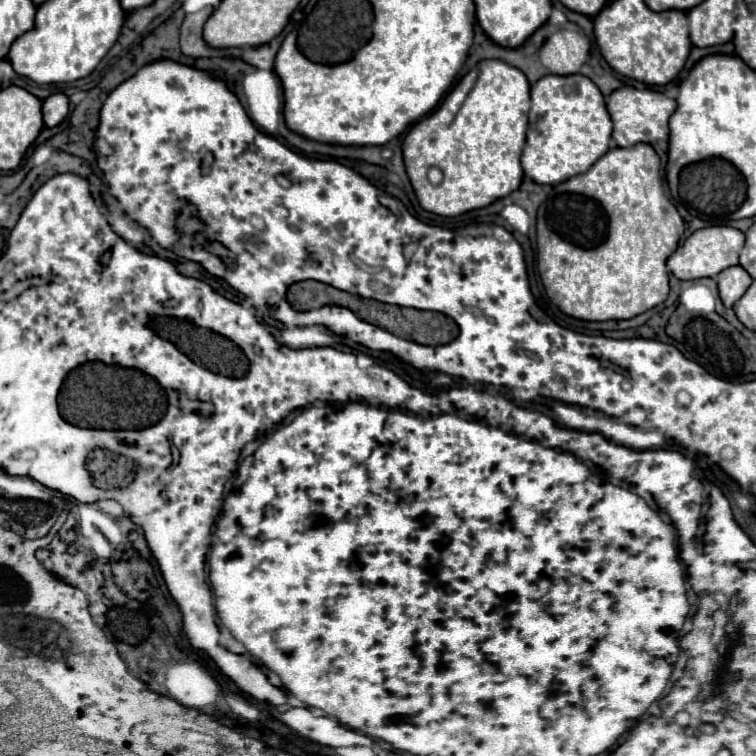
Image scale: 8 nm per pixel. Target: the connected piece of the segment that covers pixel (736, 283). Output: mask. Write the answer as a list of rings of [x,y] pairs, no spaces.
[[[736,265],[718,273],[716,283],[718,283],[718,291],[724,307],[730,309],[746,293],[746,289],[752,283],[752,277],[740,265]]]

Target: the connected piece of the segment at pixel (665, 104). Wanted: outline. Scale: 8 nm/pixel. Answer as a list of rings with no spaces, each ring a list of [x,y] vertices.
[[[620,87],[606,101],[608,113],[614,123],[614,141],[618,147],[632,147],[636,143],[656,143],[660,139],[668,139],[668,119],[676,111],[676,101],[666,97],[660,91],[652,89],[636,89],[636,87]]]

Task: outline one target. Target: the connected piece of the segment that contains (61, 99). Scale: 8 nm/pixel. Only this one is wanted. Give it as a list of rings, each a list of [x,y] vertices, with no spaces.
[[[56,93],[56,95],[50,95],[48,99],[44,99],[42,113],[44,113],[46,127],[60,125],[66,119],[68,109],[70,109],[70,103],[68,103],[68,97],[64,93]]]

